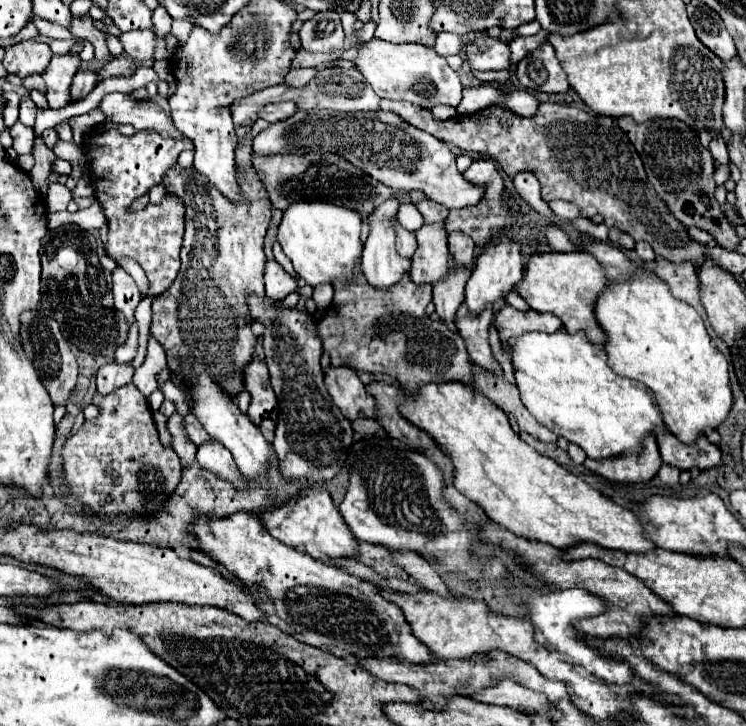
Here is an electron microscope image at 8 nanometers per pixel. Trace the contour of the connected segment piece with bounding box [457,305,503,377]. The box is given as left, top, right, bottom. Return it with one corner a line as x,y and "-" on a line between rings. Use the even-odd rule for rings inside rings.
461,305
457,311
457,331
465,339
471,361
477,367
501,377
503,369
497,363
497,359
493,357
493,351
489,347
489,325
491,325
491,321
493,321
493,309
491,307
487,307
481,315
469,315
469,311
465,311
465,305

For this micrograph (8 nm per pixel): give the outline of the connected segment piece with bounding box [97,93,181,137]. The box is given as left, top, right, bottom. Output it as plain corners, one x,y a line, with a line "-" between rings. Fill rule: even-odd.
109,93
101,99
99,107
107,121
113,123
129,123
135,129
155,129
161,135
171,135
177,137
181,135
175,127
173,121
167,119
163,109
155,105
153,101
135,101
133,95
125,93

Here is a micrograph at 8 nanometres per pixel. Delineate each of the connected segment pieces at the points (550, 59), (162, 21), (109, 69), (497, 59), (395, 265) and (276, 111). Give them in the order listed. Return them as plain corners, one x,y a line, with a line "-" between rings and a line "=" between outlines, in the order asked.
543,43
517,63
517,79
529,91
565,93
569,89
567,73
561,69
555,49
549,43
=
157,5
157,9
153,11
153,23
155,23
153,31
157,33
157,55
155,55
155,61
167,59
167,55
165,55
165,31
171,29
171,17
165,11
165,7
=
127,57
111,59
99,71
99,79
107,79
107,77
113,77
113,75
131,75
135,69
137,69
137,65
131,59
127,59
=
479,37
465,47
471,69
477,71
503,71
511,67
511,49
501,39
=
387,199
385,203
381,203
381,207
377,207
377,211
373,211
373,215
369,217
371,221
371,231
369,237
365,241
363,247
363,259
361,259
361,271
367,277
369,285
373,285
375,289
389,289
395,283
399,283
403,279
403,275
409,273
411,269
411,259
409,257
401,257
395,249
395,235
393,235
393,227
389,227
391,219
397,213
397,199
=
281,101
281,103
275,103
275,105
265,105
265,107
259,111
259,117
267,119
269,123
273,123
273,121
287,119
287,117
293,115
295,111
297,111
297,103
295,103
295,101

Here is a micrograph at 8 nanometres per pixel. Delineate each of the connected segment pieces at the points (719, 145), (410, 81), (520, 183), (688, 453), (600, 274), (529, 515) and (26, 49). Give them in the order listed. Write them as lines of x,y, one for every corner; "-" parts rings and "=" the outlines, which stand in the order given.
717,137
715,141
711,141
709,151
711,151
711,155
715,157
715,161
719,161
721,165
729,165
729,157
727,157
727,145
725,145
725,141
723,141
721,137
=
371,39
357,53
357,69
373,85
379,97
403,99
423,109
433,109
435,105
457,107
461,101
461,79
449,67
445,57
441,57
433,47
415,45
415,43
387,43
381,39
=
519,171
515,177
513,177
513,183
515,183
515,189
517,193
521,195
521,199
525,199
539,215
543,215
549,223
555,223
555,213
547,207
547,203
541,199
541,183
537,181
537,177
529,171
=
657,431
657,445
663,463
677,467
681,471
709,471
713,467
721,465
721,451
707,439
701,439
697,447
685,447
675,435
669,431
=
547,251
547,253
535,253
529,259
525,267
525,275
515,289
531,305
531,309
539,313
557,315
569,333
585,331
593,343
605,345
607,335
597,323
595,303
609,283
611,281
607,279
605,269
593,255
585,251
573,251
573,253
=
429,383
429,387
421,387
421,395
413,395
413,391
409,391
409,399
413,399
413,403
405,403
401,411
405,411
413,423
425,427
429,435
445,447
445,453
455,465
455,487
465,497
479,503
489,519
503,529
559,549
569,549
579,543
595,543
613,551
649,553
657,547
649,537
645,537
645,525
633,511
613,503
565,467
545,455
539,455
533,447
521,441
521,437
511,429
507,415
479,391
469,391
469,387
461,387
461,383
=
23,41
5,49
3,67
19,77
29,77
47,69
51,61
51,49
41,41

